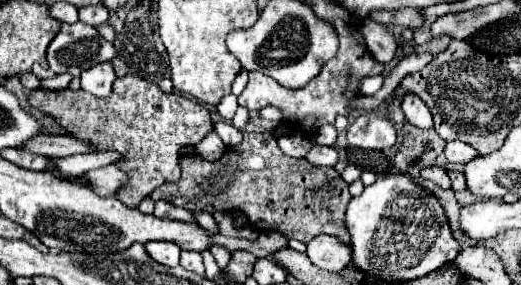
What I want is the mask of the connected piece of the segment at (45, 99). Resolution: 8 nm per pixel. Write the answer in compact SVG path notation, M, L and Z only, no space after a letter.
M124 75L114 81L110 97L94 97L86 91L48 91L36 89L30 95L30 105L56 117L74 137L94 143L98 149L114 149L124 155L118 165L132 179L118 195L128 207L138 207L142 197L150 195L164 181L180 177L180 149L200 143L212 131L212 119L206 105L178 93L166 93L158 85L138 77Z

